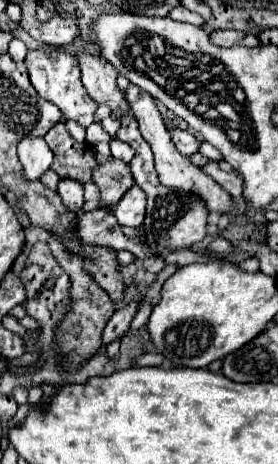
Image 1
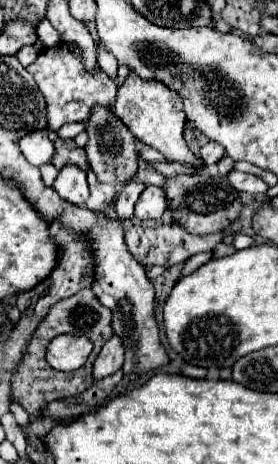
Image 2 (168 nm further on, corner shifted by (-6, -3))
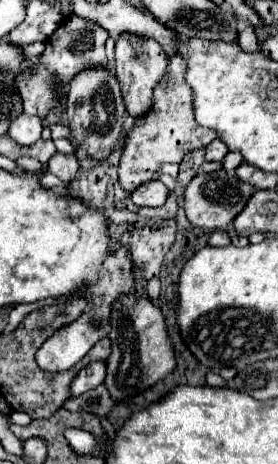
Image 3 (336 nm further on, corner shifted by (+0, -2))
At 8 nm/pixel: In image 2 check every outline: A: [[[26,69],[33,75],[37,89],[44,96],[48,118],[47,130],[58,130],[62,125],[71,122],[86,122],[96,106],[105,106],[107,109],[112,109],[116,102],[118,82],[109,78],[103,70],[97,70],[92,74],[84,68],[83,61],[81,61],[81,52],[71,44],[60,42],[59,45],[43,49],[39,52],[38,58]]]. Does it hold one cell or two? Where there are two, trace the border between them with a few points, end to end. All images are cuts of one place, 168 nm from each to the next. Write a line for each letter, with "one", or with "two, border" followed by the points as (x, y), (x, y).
A: one

